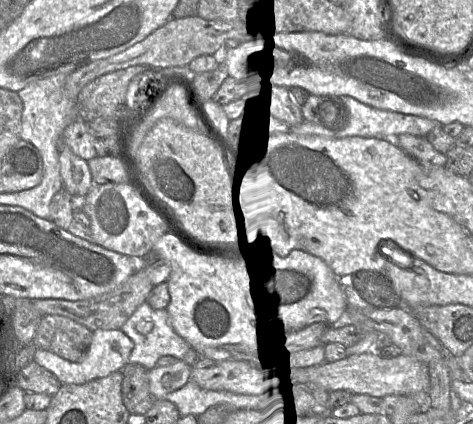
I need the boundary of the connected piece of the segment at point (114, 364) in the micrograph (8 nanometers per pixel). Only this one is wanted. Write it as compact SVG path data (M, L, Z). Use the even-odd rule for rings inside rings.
M98 329L93 331L91 344L79 362L68 361L44 349L36 351L34 361L52 372L62 384L84 384L106 377L115 371L122 371L129 362L134 345L132 339L121 329Z

